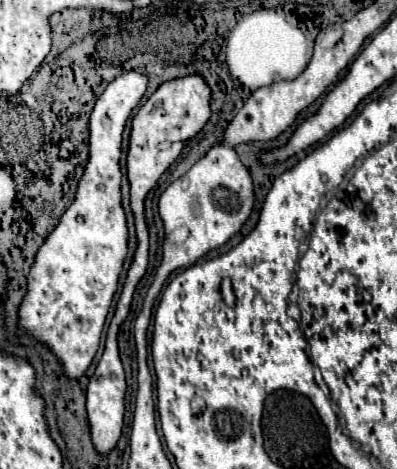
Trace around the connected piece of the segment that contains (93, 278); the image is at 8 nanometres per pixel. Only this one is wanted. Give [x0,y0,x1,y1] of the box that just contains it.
[19,71,147,379]

